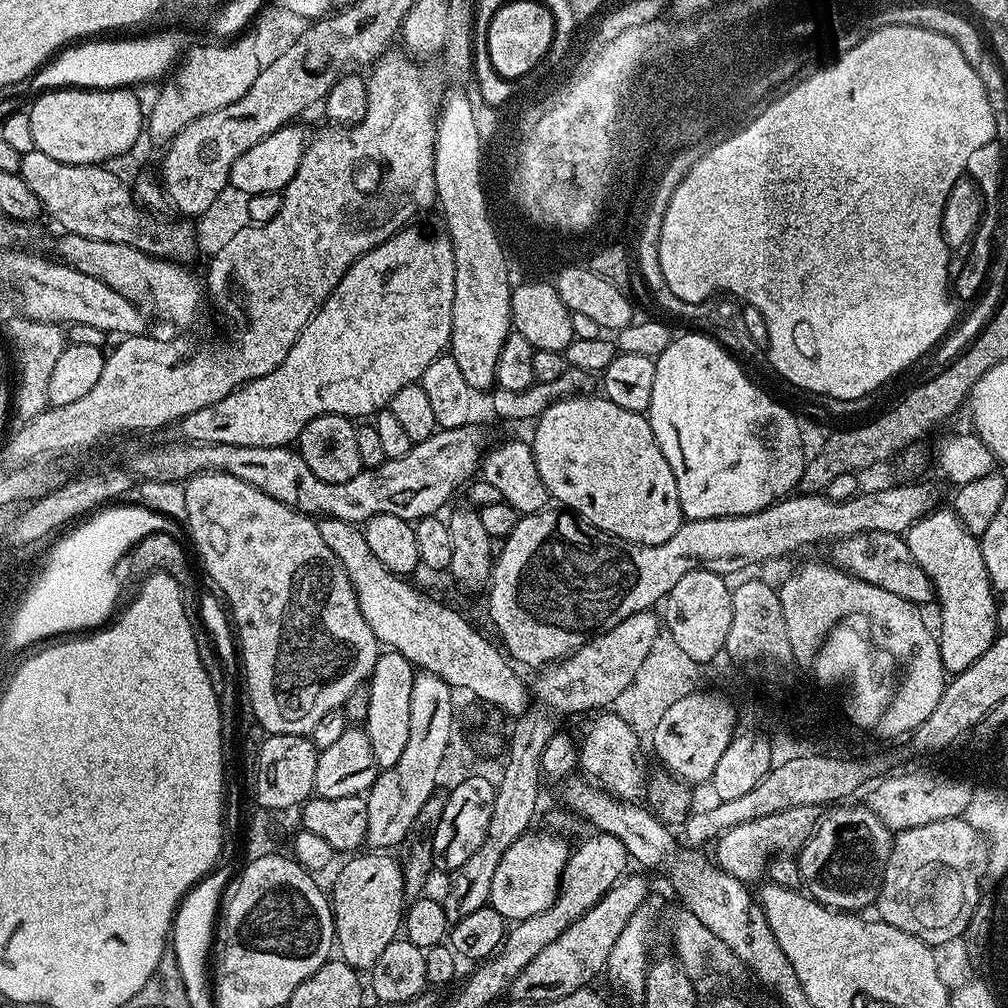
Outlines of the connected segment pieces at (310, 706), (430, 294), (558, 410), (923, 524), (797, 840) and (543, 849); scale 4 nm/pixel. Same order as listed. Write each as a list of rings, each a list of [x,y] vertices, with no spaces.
[[[200,472],[197,476],[188,477],[184,490],[186,496],[184,520],[188,524],[189,534],[192,535],[192,544],[196,547],[209,578],[216,583],[217,590],[228,599],[228,608],[232,611],[232,620],[236,623],[237,634],[240,635],[240,660],[244,663],[248,700],[252,703],[252,712],[256,715],[257,722],[268,734],[308,736],[325,714],[330,714],[330,710],[335,708],[343,708],[351,692],[367,681],[374,670],[374,662],[382,651],[380,641],[376,640],[374,631],[370,630],[369,623],[362,616],[358,598],[354,594],[342,562],[338,562],[338,558],[334,558],[333,552],[330,551],[330,546],[322,542],[322,534],[318,534],[318,523],[313,517],[270,498],[270,494],[262,494],[262,490],[242,482],[242,478],[234,478],[229,472]]]
[[[416,226],[401,228],[389,240],[362,254],[346,270],[326,302],[298,334],[290,354],[278,370],[242,384],[226,398],[194,414],[186,414],[178,429],[185,441],[194,444],[262,446],[283,448],[299,441],[304,427],[319,416],[372,418],[391,405],[402,386],[417,383],[420,376],[449,347],[454,310],[454,254],[447,235],[419,232]]]
[[[577,394],[554,400],[534,421],[536,429],[530,435],[530,443],[536,469],[549,497],[567,511],[576,513],[581,520],[589,520],[598,530],[626,542],[658,546],[674,538],[685,521],[678,502],[678,482],[674,482],[674,470],[670,470],[670,462],[666,462],[654,438],[647,415],[622,410],[622,406],[614,406],[614,402],[602,394],[588,395]]]
[[[937,507],[928,512],[921,520],[914,522],[906,533],[906,539],[910,546],[910,554],[914,554],[914,562],[926,570],[926,574],[932,580],[935,599],[940,600],[940,628],[938,627],[938,639],[940,642],[940,653],[942,654],[942,666],[945,673],[955,674],[966,670],[966,666],[974,666],[986,650],[997,638],[996,629],[996,599],[990,578],[986,574],[986,562],[982,562],[982,550],[977,537],[966,530],[963,520],[956,517],[951,507]]]
[[[794,806],[790,810],[782,810],[778,814],[770,814],[766,818],[758,818],[750,822],[742,822],[726,833],[728,853],[718,864],[725,871],[738,879],[752,882],[756,876],[756,867],[773,859],[774,854],[796,854],[811,839],[821,819],[821,809],[814,806]]]
[[[547,831],[534,832],[520,836],[510,845],[502,854],[501,861],[494,871],[488,904],[494,910],[498,910],[498,914],[502,914],[505,922],[534,918],[534,914],[542,914],[542,910],[556,902],[560,875],[563,874],[568,861],[570,844],[564,841],[567,839]]]

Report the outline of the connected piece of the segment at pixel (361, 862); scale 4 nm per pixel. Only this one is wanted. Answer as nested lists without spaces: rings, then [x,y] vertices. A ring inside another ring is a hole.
[[[364,850],[345,860],[348,861],[341,866],[332,892],[330,888],[332,919],[336,922],[334,948],[339,959],[350,967],[371,970],[382,958],[382,950],[402,932],[406,897],[400,861],[384,850]]]

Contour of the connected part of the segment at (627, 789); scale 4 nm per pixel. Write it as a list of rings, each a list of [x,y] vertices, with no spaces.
[[[613,711],[597,713],[593,718],[595,720],[585,728],[582,740],[578,742],[579,769],[583,769],[589,779],[615,798],[629,802],[641,799],[646,790],[648,774],[645,774],[640,762],[639,734]]]

